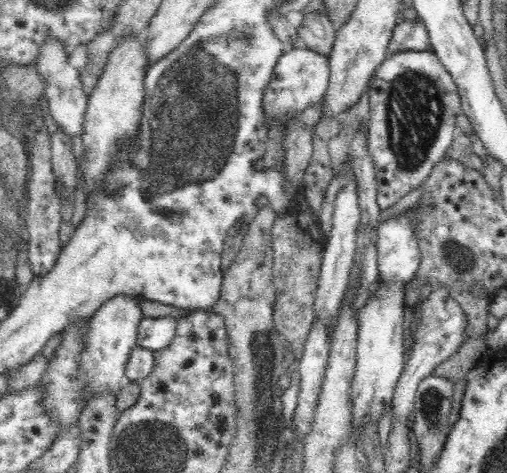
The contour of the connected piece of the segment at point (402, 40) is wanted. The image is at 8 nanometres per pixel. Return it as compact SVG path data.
M404 19L393 28L389 41L388 54L404 52L407 50L426 51L430 48L427 28L423 21L417 22Z

